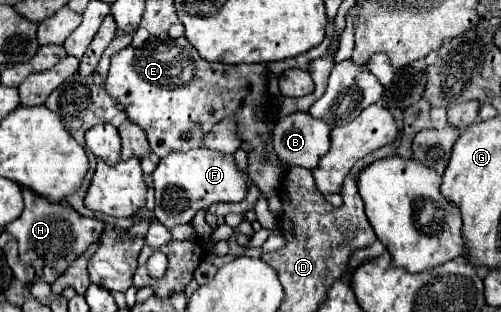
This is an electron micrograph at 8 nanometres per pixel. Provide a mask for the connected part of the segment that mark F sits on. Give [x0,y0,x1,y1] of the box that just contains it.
[153,148,247,230]

